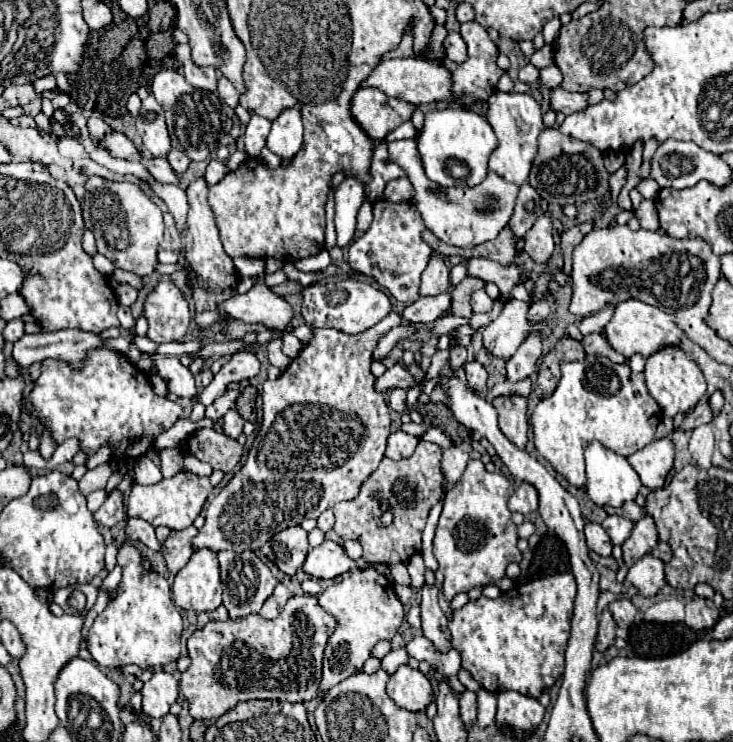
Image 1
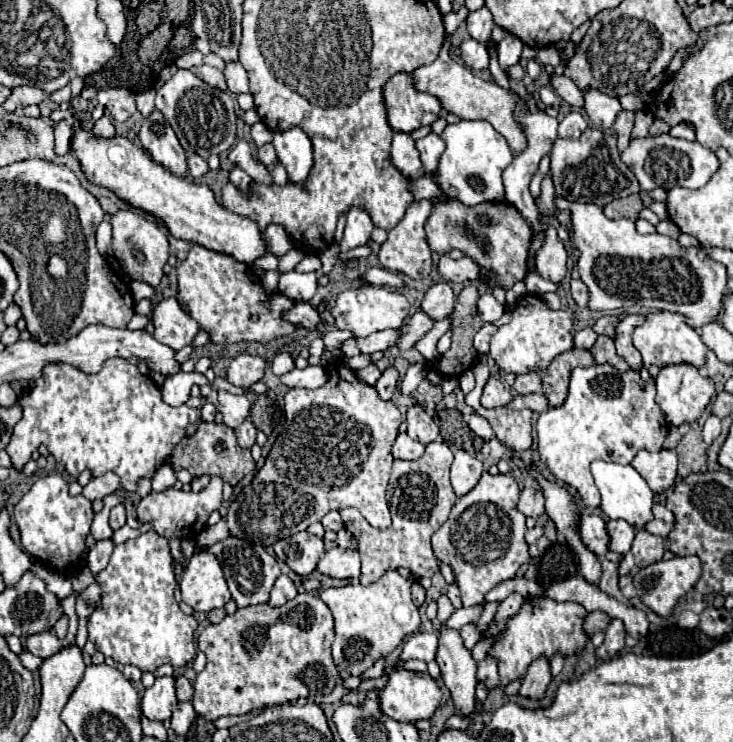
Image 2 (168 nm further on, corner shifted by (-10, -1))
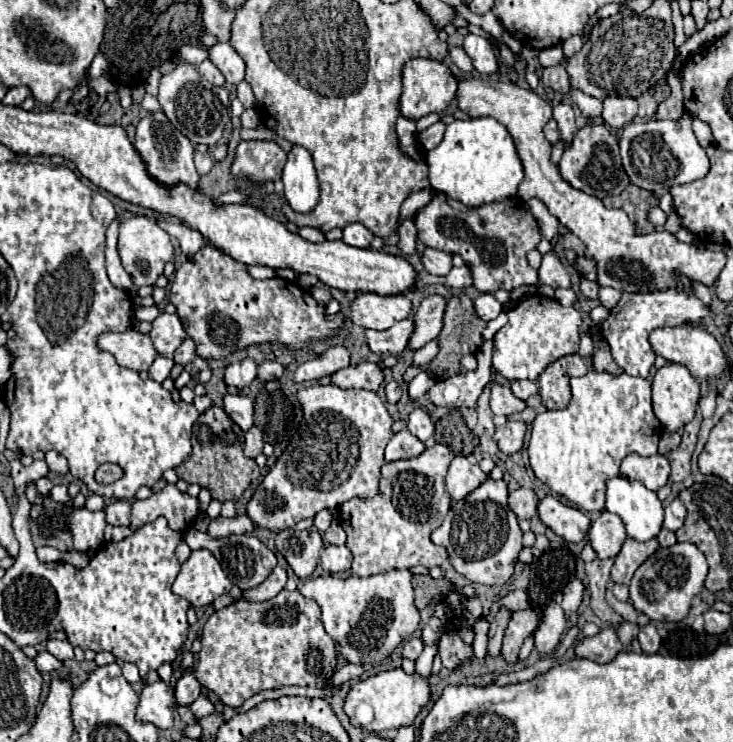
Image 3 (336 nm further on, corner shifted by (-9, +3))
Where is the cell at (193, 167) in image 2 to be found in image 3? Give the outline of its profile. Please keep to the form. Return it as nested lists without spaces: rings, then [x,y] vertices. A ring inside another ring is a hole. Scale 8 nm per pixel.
[[[196,150],[196,152],[194,152],[194,164],[196,164],[198,174],[204,176],[204,174],[210,172],[210,168],[212,168],[214,162],[212,162],[212,158],[210,158],[208,152],[200,152],[200,150]]]

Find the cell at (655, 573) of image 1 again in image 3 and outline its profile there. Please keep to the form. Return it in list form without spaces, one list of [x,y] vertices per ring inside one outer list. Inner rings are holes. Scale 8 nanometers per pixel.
[[[674,544],[654,552],[636,572],[630,582],[630,598],[636,610],[644,612],[650,620],[680,622],[686,618],[692,598],[702,590],[708,574],[704,554],[694,544]]]

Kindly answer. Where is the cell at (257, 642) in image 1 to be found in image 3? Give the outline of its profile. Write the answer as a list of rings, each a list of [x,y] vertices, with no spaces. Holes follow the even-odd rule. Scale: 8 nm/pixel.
[[[282,590],[278,596],[266,602],[250,602],[244,598],[236,600],[234,604],[214,612],[208,618],[200,642],[202,650],[198,654],[200,660],[194,668],[194,678],[198,678],[200,686],[214,692],[230,708],[240,708],[254,694],[264,690],[278,690],[282,686],[324,688],[336,672],[336,648],[334,640],[322,626],[320,606],[314,600],[304,598],[298,590]]]

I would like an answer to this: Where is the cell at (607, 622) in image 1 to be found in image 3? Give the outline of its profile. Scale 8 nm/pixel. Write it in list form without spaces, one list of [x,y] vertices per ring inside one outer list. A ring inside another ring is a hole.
[[[614,626],[602,628],[600,634],[596,634],[592,638],[584,638],[576,646],[576,654],[580,658],[588,658],[588,660],[594,660],[598,664],[610,662],[620,650],[622,650],[622,642],[618,640]]]

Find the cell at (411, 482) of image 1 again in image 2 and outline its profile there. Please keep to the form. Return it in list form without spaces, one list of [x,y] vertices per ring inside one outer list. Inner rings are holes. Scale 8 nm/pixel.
[[[437,440],[437,442],[431,442],[427,444],[427,450],[421,458],[417,460],[395,460],[393,462],[393,470],[391,470],[391,480],[389,480],[389,510],[391,510],[391,526],[385,528],[385,530],[379,530],[379,528],[373,528],[355,508],[343,508],[339,514],[343,518],[343,524],[345,528],[357,538],[357,550],[361,554],[361,584],[363,586],[369,586],[373,582],[377,582],[385,572],[389,570],[397,570],[397,568],[409,568],[415,576],[433,576],[435,572],[439,572],[439,560],[435,558],[433,554],[433,548],[431,548],[431,536],[437,528],[441,528],[441,524],[447,520],[453,504],[457,502],[457,496],[451,488],[451,482],[449,482],[449,466],[453,462],[453,452],[451,448],[443,442],[443,440]]]

